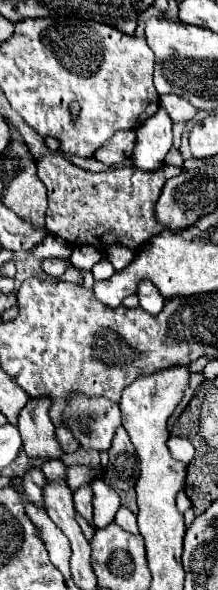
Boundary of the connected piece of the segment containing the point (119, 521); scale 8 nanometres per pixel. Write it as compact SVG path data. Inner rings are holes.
M120 507L120 511L116 513L116 519L114 519L116 525L120 525L124 531L128 533L138 533L138 523L136 523L136 515L126 509L126 507Z

